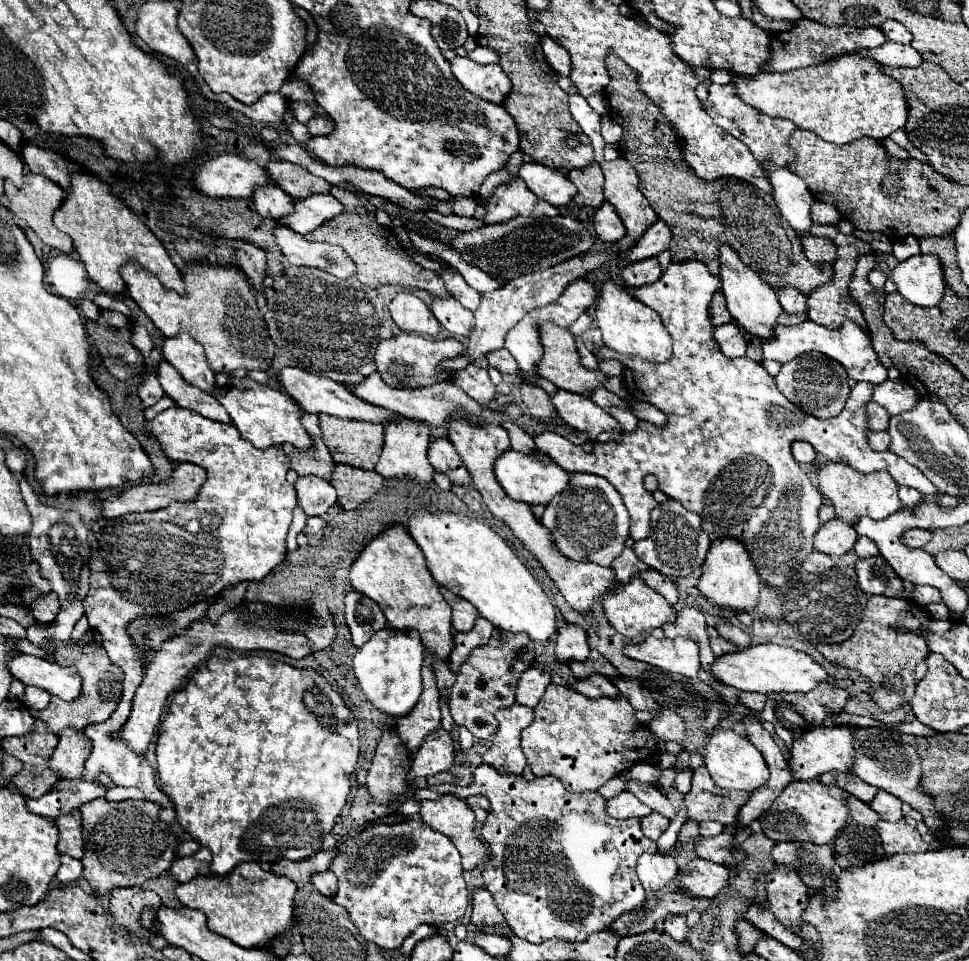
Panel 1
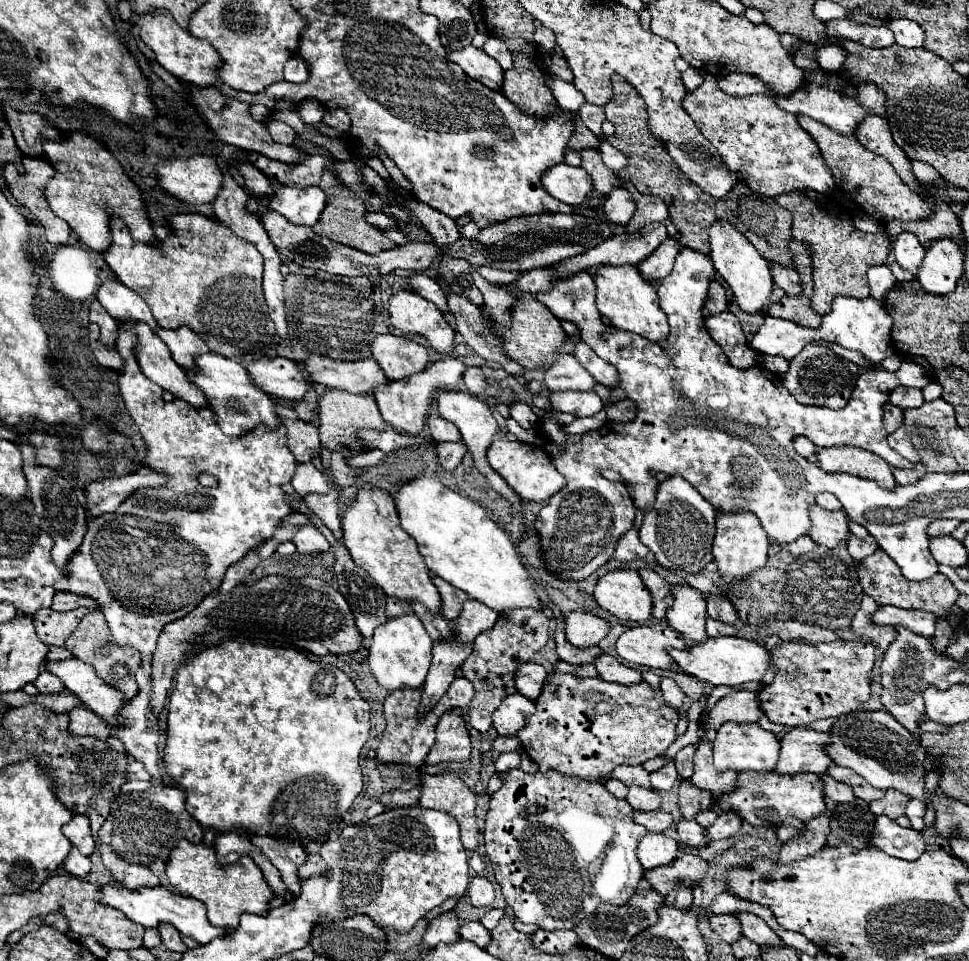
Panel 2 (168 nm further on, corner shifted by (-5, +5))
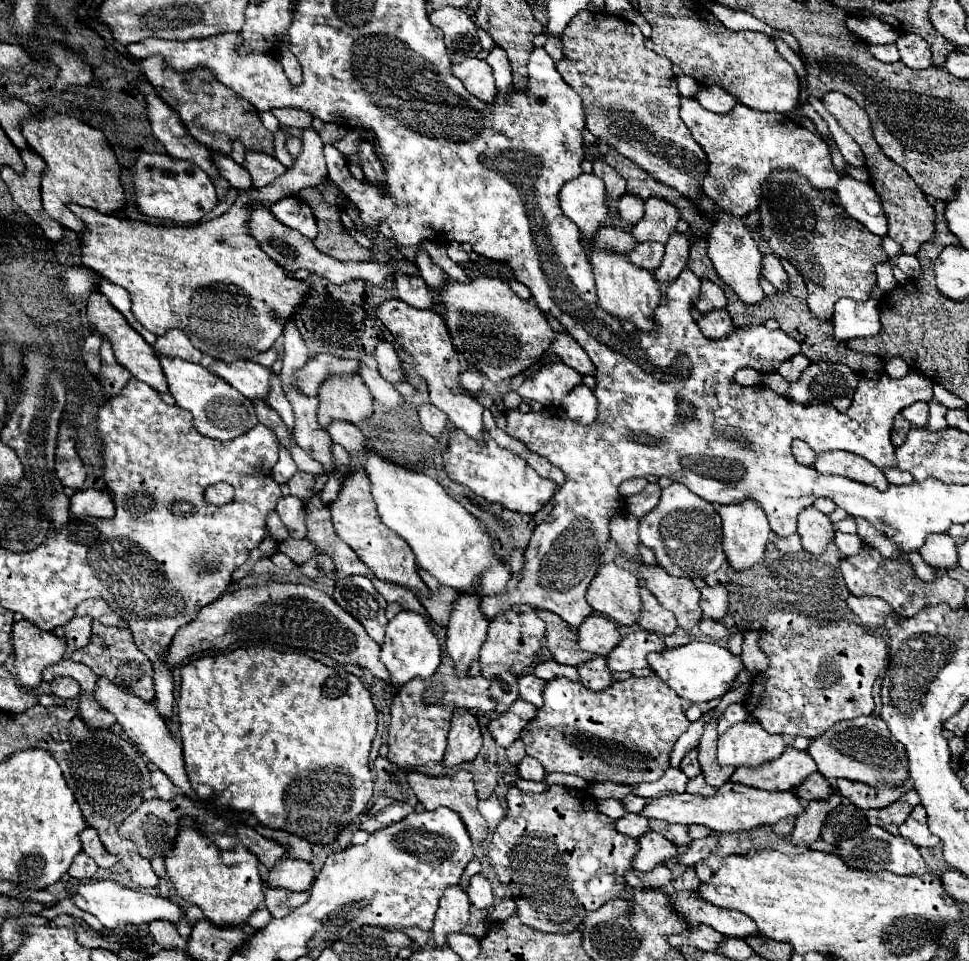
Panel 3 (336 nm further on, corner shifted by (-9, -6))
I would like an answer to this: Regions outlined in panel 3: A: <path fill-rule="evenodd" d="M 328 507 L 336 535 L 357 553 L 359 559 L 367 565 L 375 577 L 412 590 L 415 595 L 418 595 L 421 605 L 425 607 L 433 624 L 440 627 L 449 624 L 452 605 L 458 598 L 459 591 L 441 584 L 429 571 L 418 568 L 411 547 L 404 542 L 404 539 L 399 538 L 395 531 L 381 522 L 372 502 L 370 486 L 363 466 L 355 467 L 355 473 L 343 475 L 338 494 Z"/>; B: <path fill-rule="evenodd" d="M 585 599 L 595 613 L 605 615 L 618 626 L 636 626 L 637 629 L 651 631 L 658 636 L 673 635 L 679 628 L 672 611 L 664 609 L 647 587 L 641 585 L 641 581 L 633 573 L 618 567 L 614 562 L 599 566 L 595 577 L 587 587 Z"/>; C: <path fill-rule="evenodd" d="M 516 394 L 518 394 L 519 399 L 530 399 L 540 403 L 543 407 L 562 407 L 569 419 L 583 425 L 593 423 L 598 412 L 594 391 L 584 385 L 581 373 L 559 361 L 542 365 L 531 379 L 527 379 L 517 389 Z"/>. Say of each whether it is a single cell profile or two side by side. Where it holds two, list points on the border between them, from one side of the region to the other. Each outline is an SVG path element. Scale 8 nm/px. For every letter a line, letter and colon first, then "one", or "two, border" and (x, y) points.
A: two, border (418, 568), (417, 574), (429, 591), (424, 597), (418, 596)
B: two, border (641, 585), (639, 587), (639, 611), (635, 625)
C: two, border (582, 382), (577, 384), (560, 401), (559, 406)

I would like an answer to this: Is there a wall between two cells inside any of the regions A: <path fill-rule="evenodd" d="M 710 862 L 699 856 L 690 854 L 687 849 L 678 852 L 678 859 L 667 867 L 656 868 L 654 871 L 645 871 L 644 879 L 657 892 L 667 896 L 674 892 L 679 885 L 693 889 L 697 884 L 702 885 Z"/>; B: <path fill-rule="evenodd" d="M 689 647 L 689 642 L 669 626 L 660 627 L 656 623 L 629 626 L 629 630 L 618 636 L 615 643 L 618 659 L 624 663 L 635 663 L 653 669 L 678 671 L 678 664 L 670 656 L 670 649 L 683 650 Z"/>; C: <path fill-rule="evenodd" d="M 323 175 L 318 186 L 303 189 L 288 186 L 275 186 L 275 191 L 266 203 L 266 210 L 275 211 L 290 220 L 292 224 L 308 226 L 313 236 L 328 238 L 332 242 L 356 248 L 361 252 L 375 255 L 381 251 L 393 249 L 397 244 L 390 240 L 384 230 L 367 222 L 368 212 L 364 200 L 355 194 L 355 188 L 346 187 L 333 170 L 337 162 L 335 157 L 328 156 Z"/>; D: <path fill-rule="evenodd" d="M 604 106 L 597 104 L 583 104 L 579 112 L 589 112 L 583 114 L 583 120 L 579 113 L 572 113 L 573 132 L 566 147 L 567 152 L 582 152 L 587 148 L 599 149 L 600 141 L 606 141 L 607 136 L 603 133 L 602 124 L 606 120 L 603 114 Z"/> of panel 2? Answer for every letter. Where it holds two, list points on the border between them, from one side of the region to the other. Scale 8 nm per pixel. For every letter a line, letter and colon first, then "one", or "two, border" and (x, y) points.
A: one
B: one
C: two, border (318, 185), (326, 196), (326, 203), (320, 216), (310, 229)
D: two, border (583, 120), (586, 127), (599, 141)

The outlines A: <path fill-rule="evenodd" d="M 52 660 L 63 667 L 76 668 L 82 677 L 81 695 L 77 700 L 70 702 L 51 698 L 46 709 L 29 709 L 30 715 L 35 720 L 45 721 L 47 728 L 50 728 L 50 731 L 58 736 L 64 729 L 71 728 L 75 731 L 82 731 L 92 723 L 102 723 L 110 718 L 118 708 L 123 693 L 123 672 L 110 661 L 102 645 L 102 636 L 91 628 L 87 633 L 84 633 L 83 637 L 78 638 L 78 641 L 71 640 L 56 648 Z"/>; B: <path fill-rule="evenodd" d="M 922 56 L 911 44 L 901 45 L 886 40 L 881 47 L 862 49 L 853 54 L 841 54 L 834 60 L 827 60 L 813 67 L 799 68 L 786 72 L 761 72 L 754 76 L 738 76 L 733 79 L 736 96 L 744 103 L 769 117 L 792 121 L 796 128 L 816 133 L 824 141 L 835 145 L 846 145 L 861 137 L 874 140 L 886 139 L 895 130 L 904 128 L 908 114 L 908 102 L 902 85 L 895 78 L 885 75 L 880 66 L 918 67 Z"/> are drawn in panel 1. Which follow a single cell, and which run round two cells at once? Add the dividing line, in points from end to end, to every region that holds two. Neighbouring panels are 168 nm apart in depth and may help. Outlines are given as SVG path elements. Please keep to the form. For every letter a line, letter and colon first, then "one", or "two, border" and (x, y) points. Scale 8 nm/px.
A: one
B: two, border (854, 53), (870, 57), (880, 65)

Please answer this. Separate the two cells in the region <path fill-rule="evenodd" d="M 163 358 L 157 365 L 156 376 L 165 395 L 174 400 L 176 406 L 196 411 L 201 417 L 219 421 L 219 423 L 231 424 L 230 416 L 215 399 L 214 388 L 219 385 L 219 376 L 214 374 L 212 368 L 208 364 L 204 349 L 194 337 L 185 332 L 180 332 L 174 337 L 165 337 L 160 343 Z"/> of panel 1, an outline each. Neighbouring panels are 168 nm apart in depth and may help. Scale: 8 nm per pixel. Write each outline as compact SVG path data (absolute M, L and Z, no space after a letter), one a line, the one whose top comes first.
M180 332L174 337L165 337L160 343L163 359L168 361L180 375L193 387L202 392L212 393L219 385L219 376L214 374L208 364L204 349L194 337Z
M162 358L157 365L156 376L165 395L174 400L176 406L196 411L201 417L231 424L230 416L211 393L202 392L202 389L193 387L182 378L182 375Z

